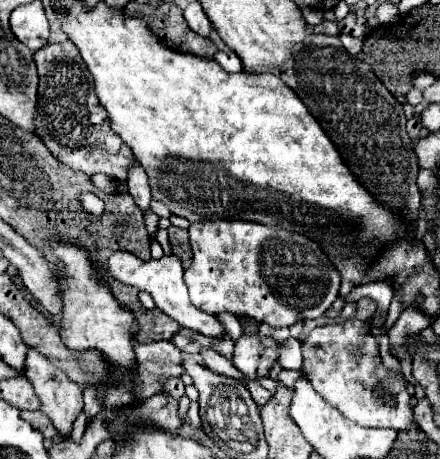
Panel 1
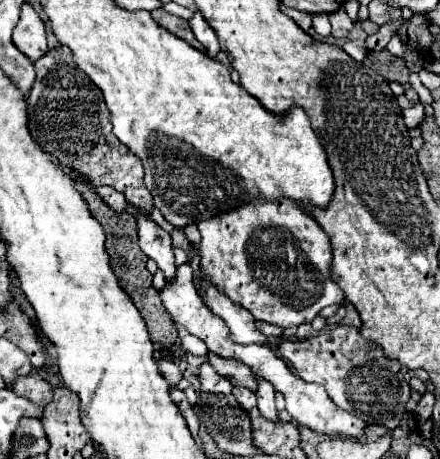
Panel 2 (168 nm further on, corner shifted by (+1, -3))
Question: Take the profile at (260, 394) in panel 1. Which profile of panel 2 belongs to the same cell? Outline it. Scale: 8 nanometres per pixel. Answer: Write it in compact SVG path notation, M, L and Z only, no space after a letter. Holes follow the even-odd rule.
M235 387L235 389L233 389L233 395L237 397L239 407L245 409L245 411L251 411L251 409L257 405L255 393L253 393L251 389L247 389L247 387Z

